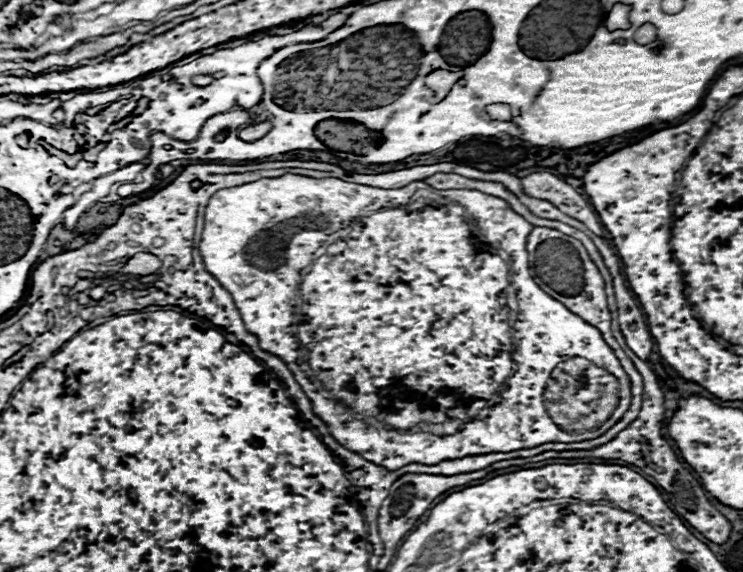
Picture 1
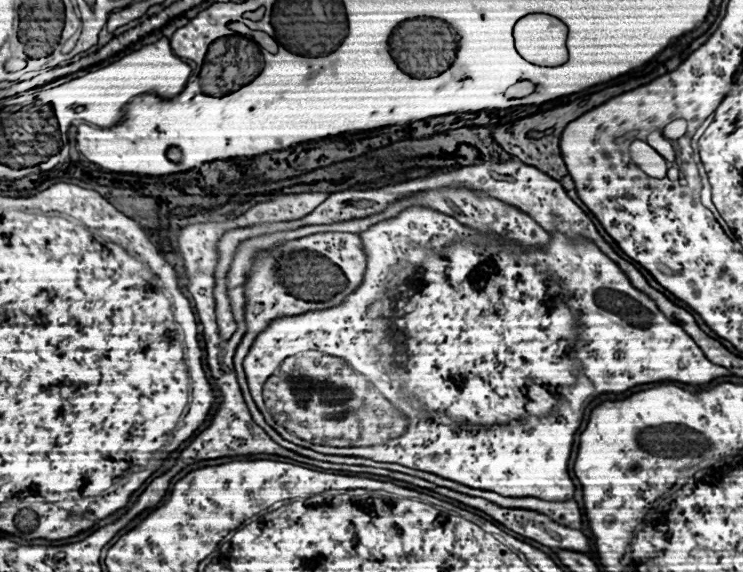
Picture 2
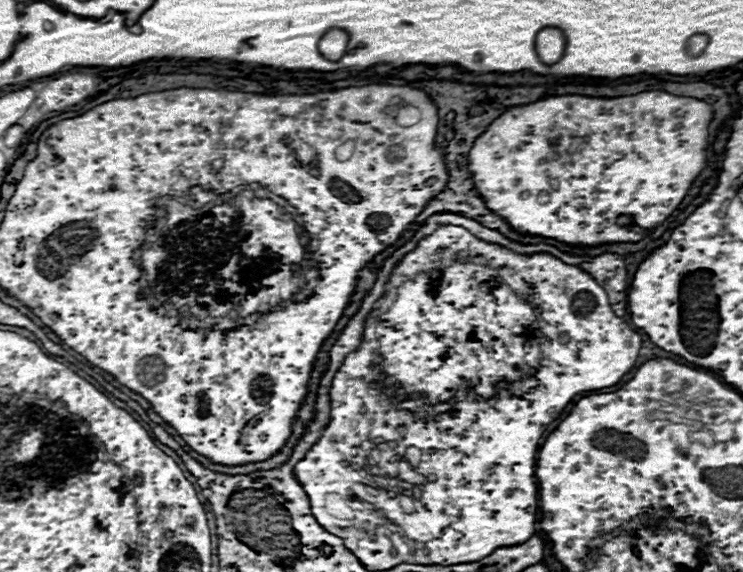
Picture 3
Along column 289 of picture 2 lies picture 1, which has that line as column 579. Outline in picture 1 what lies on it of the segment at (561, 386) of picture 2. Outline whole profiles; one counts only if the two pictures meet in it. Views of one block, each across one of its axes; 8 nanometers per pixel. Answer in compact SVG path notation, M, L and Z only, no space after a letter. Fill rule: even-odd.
M284 174L284 176L278 176L278 178L260 178L260 180L256 180L256 182L248 182L248 184L242 184L242 186L232 186L232 188L224 188L224 190L218 190L212 198L210 198L210 202L208 202L208 206L206 206L206 218L204 218L204 230L202 230L202 240L200 240L200 254L202 254L202 258L204 258L204 266L206 266L206 270L218 280L218 282L222 282L224 284L224 288L230 292L230 296L234 298L234 304L236 304L236 308L240 310L240 316L242 316L242 320L244 320L244 324L246 324L246 328L250 330L250 332L254 332L256 336L258 336L258 340L260 340L260 346L266 350L266 352L270 352L270 354L274 354L274 356L278 356L280 360L284 360L286 362L286 366L290 368L290 372L294 374L294 378L296 378L296 382L302 386L302 390L314 400L314 412L328 424L328 430L330 430L330 434L344 446L344 448L348 448L348 450L352 450L352 452L356 452L356 454L360 454L362 458L366 458L366 460L370 460L370 462L374 462L374 464L378 464L378 466L384 466L384 468L388 468L388 470L398 470L398 468L402 468L402 466L406 466L406 464L412 464L412 462L418 462L418 464L438 464L438 462L442 462L442 460L454 460L454 458L464 458L464 456L474 456L474 454L487 454L492 452L512 452L512 450L520 450L520 448L534 448L534 446L540 446L540 444L546 444L546 442L580 442L580 440L590 440L590 438L596 438L596 436L600 436L600 432L596 430L608 416L610 416L610 420L606 420L606 426L610 428L610 426L614 426L618 420L620 420L620 416L628 410L628 406L630 406L630 398L632 398L632 394L630 394L630 380L628 380L628 376L626 376L626 372L622 370L622 366L620 366L620 362L618 362L618 358L616 358L616 354L614 354L614 350L612 348L608 348L608 344L602 340L602 334L594 328L594 326L590 326L588 322L584 322L580 316L576 316L576 314L572 314L562 302L558 302L558 300L554 300L552 296L548 296L536 282L534 282L534 278L530 276L530 266L528 266L528 252L526 252L526 236L530 234L530 230L532 230L532 224L530 222L526 222L522 216L518 216L514 210L510 210L508 206L506 206L506 202L504 200L500 200L500 198L494 198L494 196L488 196L488 194L484 194L482 192L478 192L478 190L464 190L464 189L454 189L454 190L436 190L423 181L416 181L404 186L402 188L392 188L392 190L384 190L384 188L376 188L374 186L364 186L364 184L356 184L342 181L338 178L308 178L308 176L298 176L298 174ZM415 194L425 196L430 198L432 201L438 202L438 204L442 204L440 202L440 198L448 198L453 200L453 202L446 202L446 204L442 204L440 208L434 208L432 206L432 202L430 204L426 204L426 208L422 208L422 210L408 210L408 208L398 208L398 204L410 204L412 202L412 196ZM454 203L460 204L454 204ZM462 206L464 208L462 208ZM378 208L386 208L386 210L380 210L378 212ZM370 212L376 212L376 214L372 214L370 216ZM474 212L474 214L472 214ZM358 216L368 216L368 228L366 230L354 230L354 238L352 240L336 240L336 242L332 242L332 244L328 244L330 240L332 240L332 236L338 232L338 230L342 230L342 228L346 228L346 220L354 220L354 218L358 218ZM288 220L292 220L292 222L288 222ZM290 240L290 242L288 242ZM328 244L328 248L326 248L326 254L322 254L322 256L318 256L318 258L314 258L314 252L318 250L318 248L322 248L322 246L326 246ZM310 266L310 272L306 274L306 276L302 276L302 270L304 268L308 268ZM240 278L240 280L238 280ZM238 280L238 282L236 282ZM240 284L240 286L238 286ZM574 356L586 356L586 360L584 358L574 358ZM568 358L572 358L572 360L568 360ZM562 360L568 360L568 362L564 362L560 368L556 368ZM588 360L594 360L594 364L598 364L598 366L594 366L594 364L590 364ZM556 368L556 372L562 372L562 374L566 374L562 380L558 378L558 380L554 380L552 378L552 382L550 382L550 386L548 386L548 394L546 394L546 408L544 408L544 398L542 398L542 392L544 392L544 386L546 386L546 380L550 378L550 374L552 370ZM608 372L614 372L614 376L618 376L618 380L612 376L612 374L608 374ZM618 384L620 384L620 392L618 392ZM390 386L392 386L392 400L390 400ZM582 390L586 390L588 392L588 398L580 398L580 392ZM370 394L378 394L380 396L380 402L384 402L384 406L380 408L376 402L376 398L374 396L370 396ZM578 398L580 398L580 414L576 414L578 412ZM620 398L620 400L618 400ZM336 404L338 404L338 410L336 410ZM616 404L618 404L618 408L616 408ZM348 408L354 408L354 412L368 412L368 414L374 414L374 416L378 416L380 420L390 420L390 424L392 424L392 428L398 428L398 430L380 430L380 428L374 428L374 426L366 426L364 422L360 422L360 420L356 420L354 416L352 416L352 412L348 410ZM616 408L616 410L614 410ZM614 410L614 412L612 412ZM548 412L550 412L550 416L556 416L556 422L558 422L558 426L562 428L562 430L568 430L568 432L562 432L552 420L550 420L550 416L548 416ZM560 416L560 418L558 418ZM450 418L458 418L458 420L464 420L462 426L464 426L463 430L456 432L456 434L446 434L446 436L438 436L438 434L434 434L430 427L423 427L420 430L415 430L412 432L400 432L400 430L406 430L406 428L410 428L410 426L416 426L416 424L444 424L446 420L450 420ZM466 420L468 420L466 422ZM590 428L594 428L594 430L590 430ZM574 430L588 430L588 432L574 432Z

